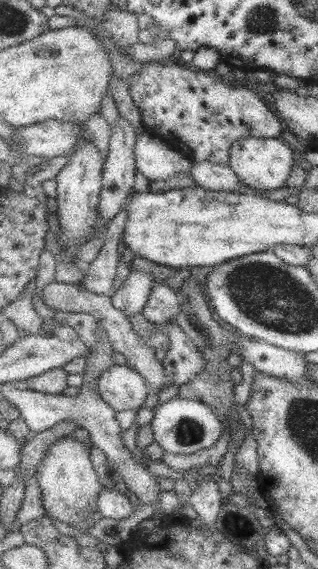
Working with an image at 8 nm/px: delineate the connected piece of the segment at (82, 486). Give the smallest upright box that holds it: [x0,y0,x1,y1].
[37,437,103,533]

